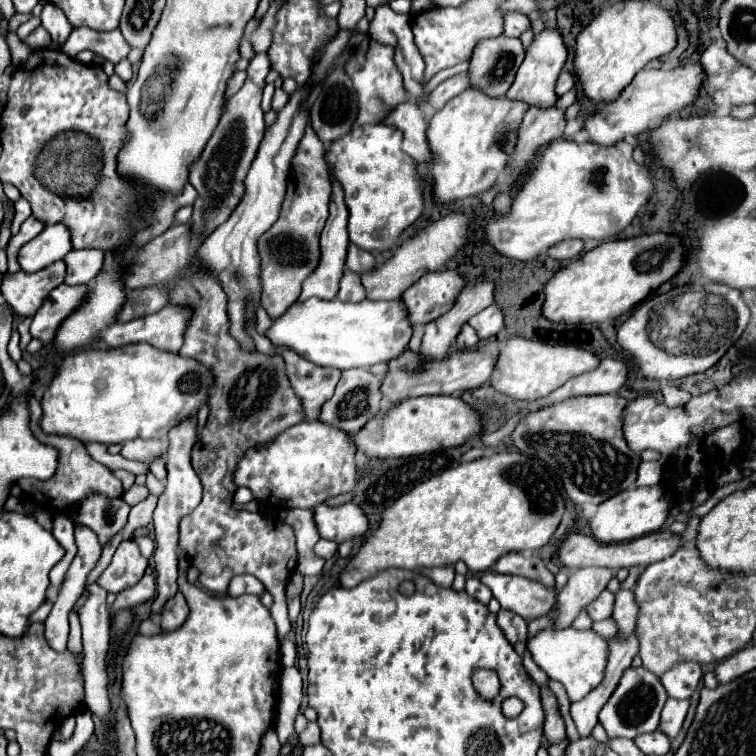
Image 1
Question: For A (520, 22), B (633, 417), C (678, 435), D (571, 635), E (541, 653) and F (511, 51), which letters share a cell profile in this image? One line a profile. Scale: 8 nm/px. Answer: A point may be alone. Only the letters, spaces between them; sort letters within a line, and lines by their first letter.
A
B C
D E
F

